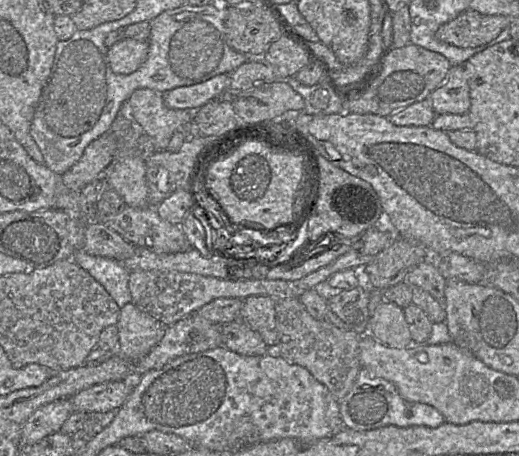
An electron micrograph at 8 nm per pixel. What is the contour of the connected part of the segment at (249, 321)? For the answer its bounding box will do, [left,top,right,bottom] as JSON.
[239,296,279,346]

